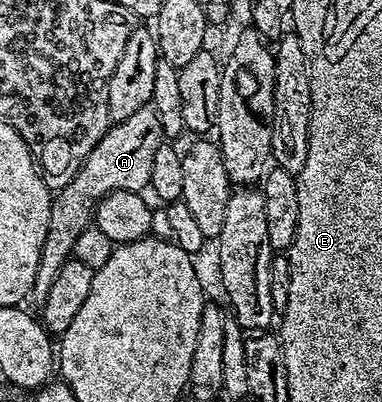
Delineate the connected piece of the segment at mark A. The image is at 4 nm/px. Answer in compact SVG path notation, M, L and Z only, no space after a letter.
M150 103L130 115L129 119L112 124L107 134L97 143L97 147L89 151L85 163L77 171L75 178L66 187L58 190L51 202L49 231L41 247L41 263L37 263L37 279L33 290L36 298L42 299L45 295L49 295L49 287L53 287L57 271L61 271L65 262L72 260L73 243L77 243L84 228L79 222L79 213L94 214L99 201L118 189L143 193L151 184L153 155L157 155L157 147L164 144L164 141L161 121Z

